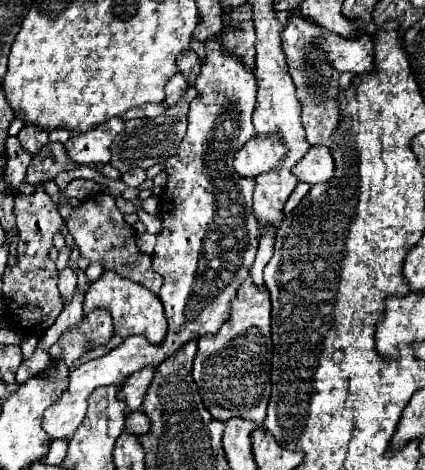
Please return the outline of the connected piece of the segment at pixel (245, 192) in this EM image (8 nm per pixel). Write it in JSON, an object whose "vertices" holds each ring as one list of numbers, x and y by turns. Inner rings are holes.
{"vertices":[[219,35,219,39,211,39,211,43,203,43,207,47,207,63,201,65,201,73,195,83,197,97,191,101,189,107,189,127,177,153,171,159,167,159,163,167,163,171,167,173,167,183,159,197,161,203,159,219,163,221,163,229,157,233,157,245,153,251,153,269,163,277,163,287,159,291,159,297,165,305,169,331,159,345,149,343,143,335,131,335,111,353,87,361,75,371,71,371,67,389,63,391,59,401,45,411,43,429,51,437,51,441,71,439,75,435,77,427,81,425,87,412,89,395,93,393,95,387,123,383,131,373,143,367,149,365,157,367,175,351,179,351,179,347,183,347,187,341,219,331,221,323,229,319,231,299,237,295,239,285,243,283,243,279,249,275,253,267,257,245,259,245,259,221,253,215,255,179,245,179,235,173,233,155,239,147,243,147,243,143,247,143,247,139,255,135,251,117,257,107,257,83,253,71,245,67,241,59,223,55,221,41,223,39]]}

